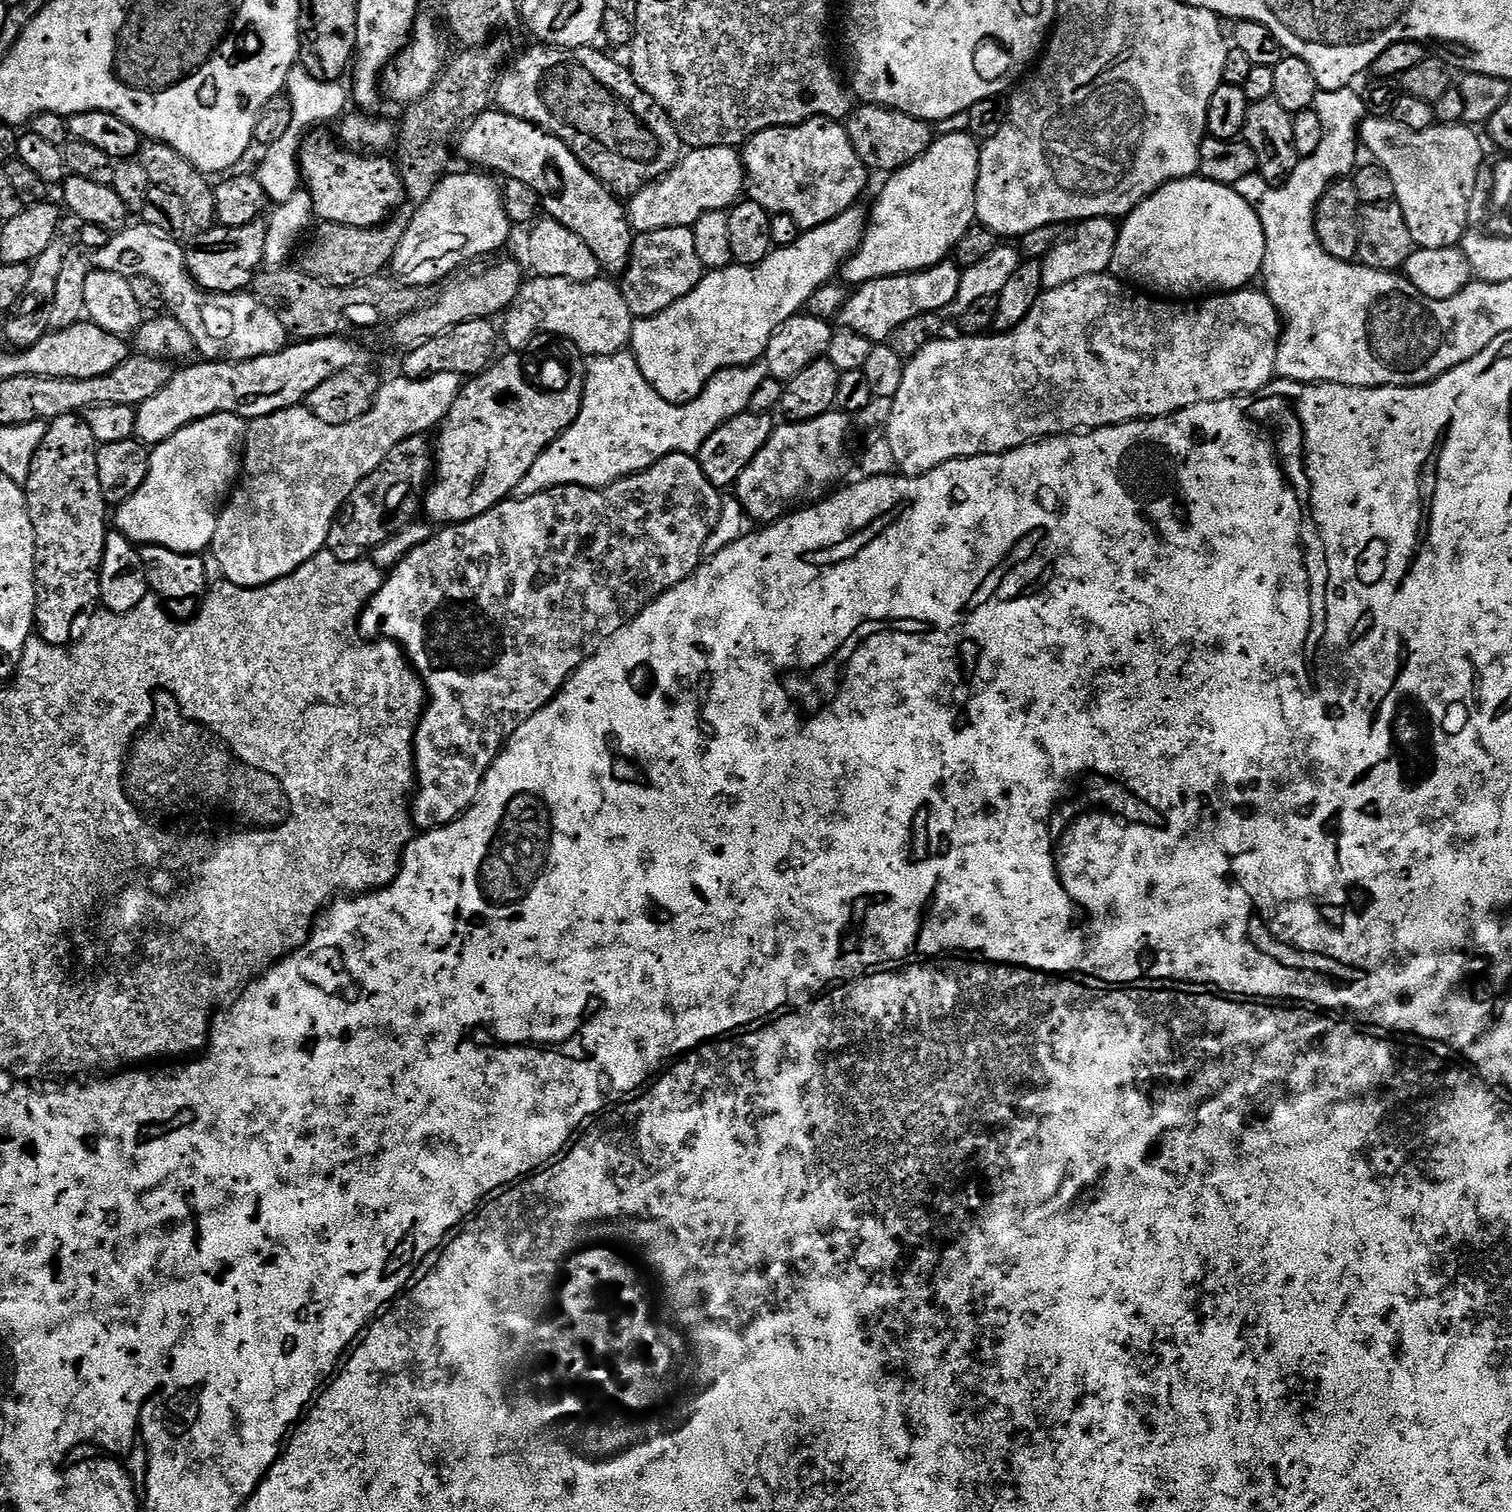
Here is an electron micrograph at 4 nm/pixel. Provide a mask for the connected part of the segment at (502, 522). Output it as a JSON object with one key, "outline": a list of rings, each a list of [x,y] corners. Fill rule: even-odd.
{"outline":[[[675,452],[669,456],[664,456],[658,462],[654,462],[649,466],[645,472],[636,472],[633,476],[624,476],[621,480],[616,480],[606,488],[583,488],[577,484],[565,484],[562,488],[551,488],[545,492],[539,492],[533,496],[521,496],[519,498],[509,498],[502,500],[500,503],[494,505],[491,510],[484,512],[478,518],[467,520],[461,524],[453,524],[451,526],[444,526],[439,529],[437,536],[432,536],[429,540],[421,542],[417,548],[412,548],[396,565],[392,568],[392,573],[389,571],[384,577],[384,584],[372,596],[372,601],[364,607],[364,612],[360,616],[360,623],[358,625],[358,632],[364,638],[383,638],[391,640],[392,643],[400,645],[405,657],[410,661],[415,673],[420,677],[420,683],[426,689],[427,704],[420,717],[420,723],[416,725],[416,739],[414,741],[414,793],[416,797],[411,797],[410,800],[410,819],[417,829],[427,830],[429,828],[441,828],[443,824],[448,824],[452,820],[457,820],[459,816],[463,816],[465,812],[471,808],[472,803],[476,800],[476,795],[480,792],[480,782],[484,779],[484,775],[488,772],[497,756],[500,754],[500,749],[507,744],[508,740],[516,733],[518,726],[522,726],[530,719],[537,710],[537,703],[532,702],[526,696],[526,674],[534,674],[534,678],[538,682],[542,682],[548,686],[554,687],[554,690],[559,690],[564,687],[564,683],[571,678],[576,669],[584,665],[588,661],[588,657],[596,653],[596,649],[601,647],[605,642],[612,639],[612,635],[618,629],[624,627],[633,616],[637,616],[642,609],[649,604],[651,600],[656,599],[664,592],[670,591],[674,585],[680,584],[686,577],[688,577],[696,567],[702,562],[702,555],[700,551],[704,548],[704,543],[708,540],[708,535],[712,532],[712,523],[720,516],[720,496],[721,493],[716,487],[711,484],[706,478],[706,474],[700,468],[700,461],[695,455],[687,452]]]}

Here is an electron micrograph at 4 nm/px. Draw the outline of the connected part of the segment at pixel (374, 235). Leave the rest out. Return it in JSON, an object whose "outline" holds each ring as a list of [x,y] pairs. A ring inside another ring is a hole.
{"outline":[[[401,207],[400,211],[379,228],[355,228],[341,224],[320,222],[315,225],[311,233],[312,241],[305,243],[304,257],[299,267],[307,276],[320,280],[323,284],[332,284],[335,288],[349,288],[369,280],[371,276],[379,276],[392,263],[392,256],[402,242],[404,232],[412,221],[413,209]]]}

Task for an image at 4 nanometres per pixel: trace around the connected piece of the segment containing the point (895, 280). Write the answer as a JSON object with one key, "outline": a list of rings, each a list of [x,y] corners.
{"outline":[[[952,263],[936,264],[906,276],[883,276],[859,285],[840,308],[839,327],[868,341],[884,342],[902,322],[910,322],[910,318],[918,318],[918,314],[943,313],[954,302],[960,285],[961,265]]]}

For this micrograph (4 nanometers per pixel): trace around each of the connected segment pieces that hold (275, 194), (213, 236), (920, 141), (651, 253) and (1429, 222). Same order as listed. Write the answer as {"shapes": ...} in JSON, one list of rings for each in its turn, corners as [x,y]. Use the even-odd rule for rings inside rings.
{"shapes":[[[[297,64],[287,76],[285,93],[290,99],[292,106],[292,122],[285,136],[278,142],[274,142],[264,151],[264,156],[256,170],[258,178],[267,199],[273,204],[291,203],[302,184],[299,168],[300,147],[307,132],[324,120],[337,119],[345,113],[346,102],[349,103],[347,87],[339,81],[324,81],[314,78],[304,69],[303,65]]],[[[257,219],[237,228],[213,226],[197,231],[192,245],[184,253],[186,271],[199,289],[212,293],[243,293],[251,285],[258,269],[264,264],[264,247],[268,225]]],[[[861,103],[853,107],[846,127],[858,158],[864,163],[865,168],[873,173],[891,174],[905,168],[919,156],[926,154],[934,139],[934,128],[929,121],[896,112],[892,108],[883,108],[880,104]]],[[[663,228],[639,233],[632,241],[632,257],[628,269],[619,277],[618,287],[633,317],[657,316],[662,310],[674,306],[698,282],[706,269],[699,260],[698,237],[692,228]]],[[[1382,116],[1367,117],[1362,125],[1368,128],[1368,140],[1372,140],[1372,144],[1384,144],[1384,152],[1373,161],[1382,170],[1392,168],[1389,184],[1396,206],[1402,210],[1410,230],[1413,245],[1424,249],[1457,247],[1467,233],[1470,198],[1476,186],[1478,168],[1486,160],[1477,131],[1465,124],[1435,124],[1428,128],[1428,136],[1414,131],[1412,148],[1408,148],[1408,144],[1392,144],[1392,132],[1384,132],[1388,140],[1376,140],[1376,136],[1372,136],[1372,132],[1380,132],[1383,122],[1384,128],[1388,128],[1388,118]],[[1404,156],[1416,156],[1420,164],[1408,168]]]]}

